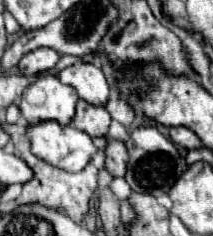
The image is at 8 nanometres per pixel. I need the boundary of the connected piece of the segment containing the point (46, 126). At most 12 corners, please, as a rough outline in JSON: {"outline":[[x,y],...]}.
{"outline":[[53,120],[31,126],[31,152],[67,172],[97,154],[91,136]]}

